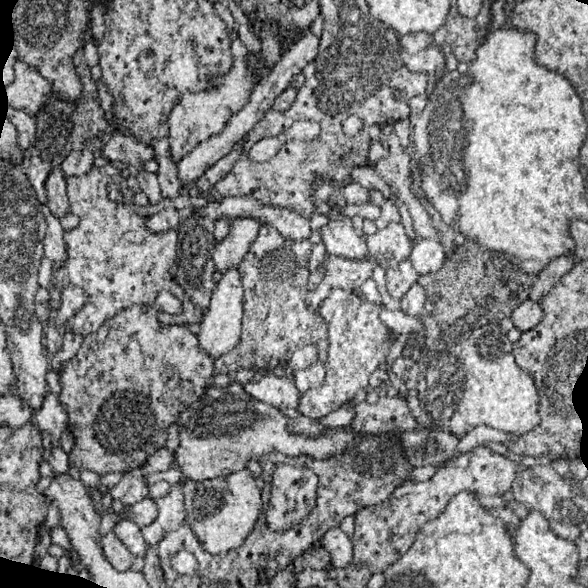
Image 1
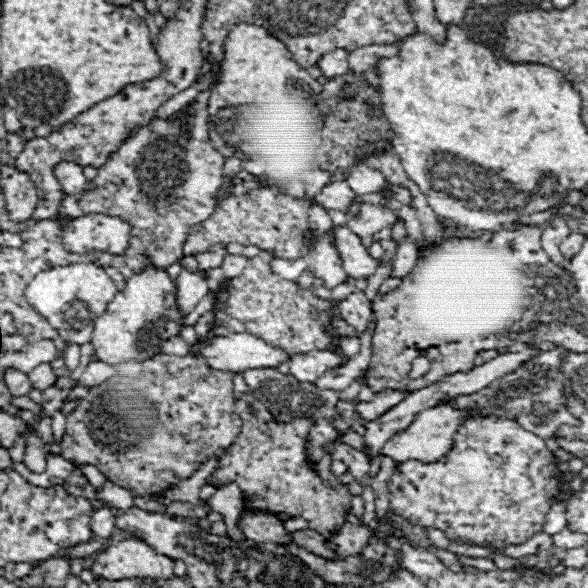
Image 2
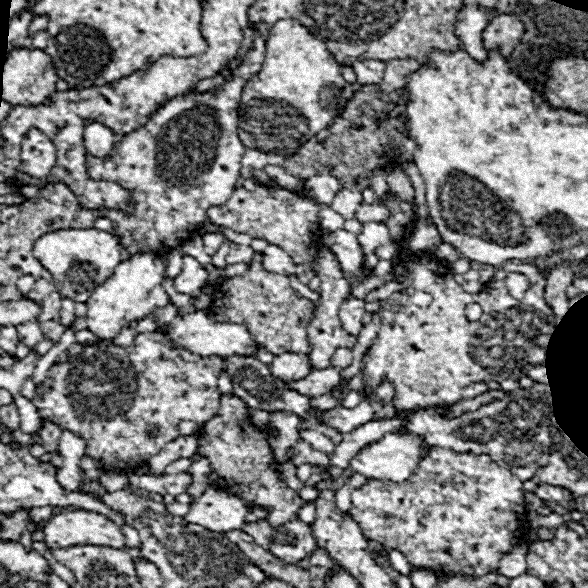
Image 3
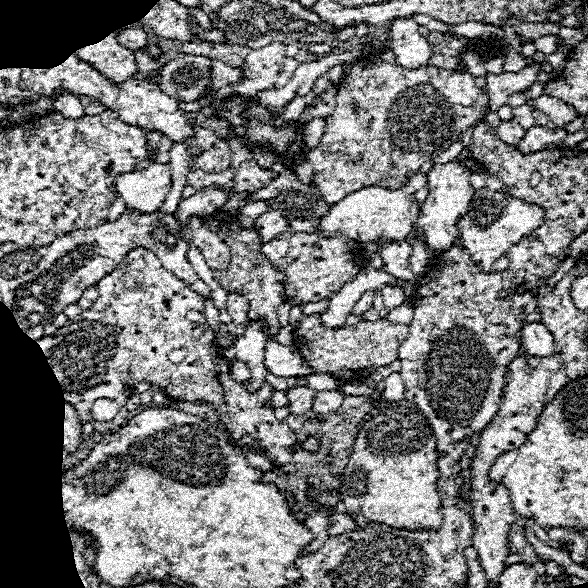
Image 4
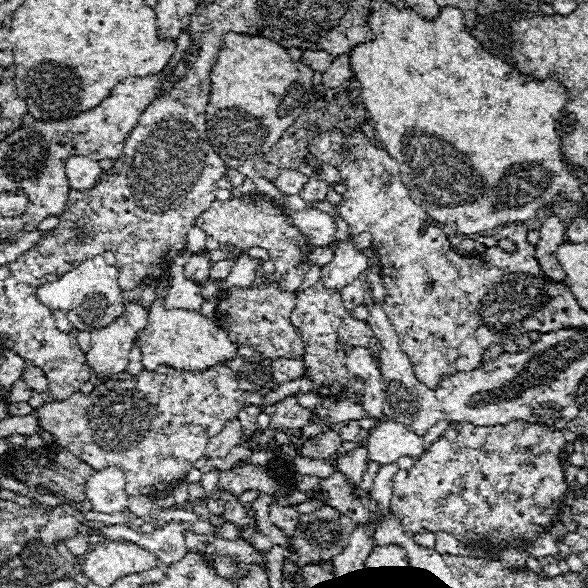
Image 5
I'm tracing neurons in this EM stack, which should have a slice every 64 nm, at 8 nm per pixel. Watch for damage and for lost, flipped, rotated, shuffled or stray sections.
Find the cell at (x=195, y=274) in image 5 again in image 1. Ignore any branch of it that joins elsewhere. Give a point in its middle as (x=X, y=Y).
(x=313, y=375)

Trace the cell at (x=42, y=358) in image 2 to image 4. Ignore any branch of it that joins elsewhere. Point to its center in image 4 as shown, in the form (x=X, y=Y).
(x=538, y=138)

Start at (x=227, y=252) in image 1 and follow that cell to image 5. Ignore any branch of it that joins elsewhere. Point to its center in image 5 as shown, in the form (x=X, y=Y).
(x=284, y=370)

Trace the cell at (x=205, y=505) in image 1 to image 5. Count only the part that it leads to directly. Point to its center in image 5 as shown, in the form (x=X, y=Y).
(x=91, y=296)

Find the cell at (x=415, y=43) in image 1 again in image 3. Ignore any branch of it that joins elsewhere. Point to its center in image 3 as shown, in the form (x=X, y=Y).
(x=581, y=285)

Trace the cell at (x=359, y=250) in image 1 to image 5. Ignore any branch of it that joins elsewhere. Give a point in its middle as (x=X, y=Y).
(x=319, y=228)

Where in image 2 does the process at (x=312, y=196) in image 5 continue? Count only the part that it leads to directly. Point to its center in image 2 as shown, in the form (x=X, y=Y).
(x=336, y=196)

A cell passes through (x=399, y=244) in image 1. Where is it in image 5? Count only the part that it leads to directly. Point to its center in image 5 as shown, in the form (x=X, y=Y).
(x=348, y=264)

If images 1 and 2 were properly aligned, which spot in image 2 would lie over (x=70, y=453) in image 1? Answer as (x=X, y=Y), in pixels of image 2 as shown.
(x=77, y=461)

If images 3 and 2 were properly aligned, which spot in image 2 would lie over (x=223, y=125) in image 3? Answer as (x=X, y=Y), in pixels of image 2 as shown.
(x=195, y=140)

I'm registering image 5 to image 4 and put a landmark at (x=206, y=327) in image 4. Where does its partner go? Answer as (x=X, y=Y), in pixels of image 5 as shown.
(x=388, y=291)

